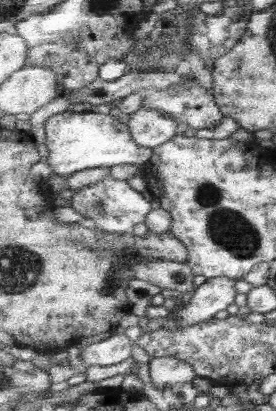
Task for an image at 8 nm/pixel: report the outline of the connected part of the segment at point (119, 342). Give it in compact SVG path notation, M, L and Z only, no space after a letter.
M113 334L107 339L95 342L81 350L82 361L91 366L112 367L132 357L136 340L128 334Z

